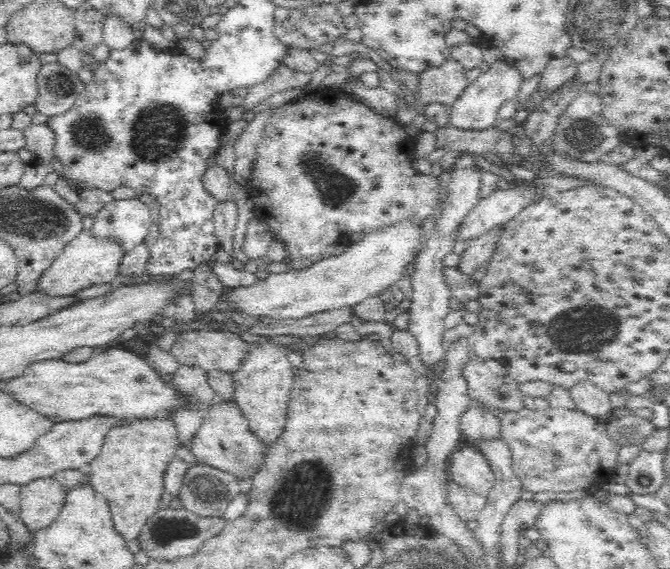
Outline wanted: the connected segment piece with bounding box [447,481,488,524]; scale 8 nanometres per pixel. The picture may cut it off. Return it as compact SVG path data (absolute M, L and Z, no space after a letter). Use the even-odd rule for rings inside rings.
M454 482L448 484L448 499L456 514L470 524L476 523L480 511L486 506L487 496L480 495Z

